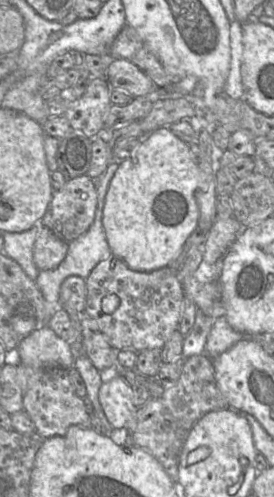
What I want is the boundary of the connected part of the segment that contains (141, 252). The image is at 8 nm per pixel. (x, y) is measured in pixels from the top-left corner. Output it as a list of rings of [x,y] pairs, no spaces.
[[[168,126],[156,129],[144,139],[119,165],[106,192],[102,224],[112,255],[139,272],[168,266],[198,227],[199,207],[195,192],[199,176],[199,165],[190,146],[174,135]]]

